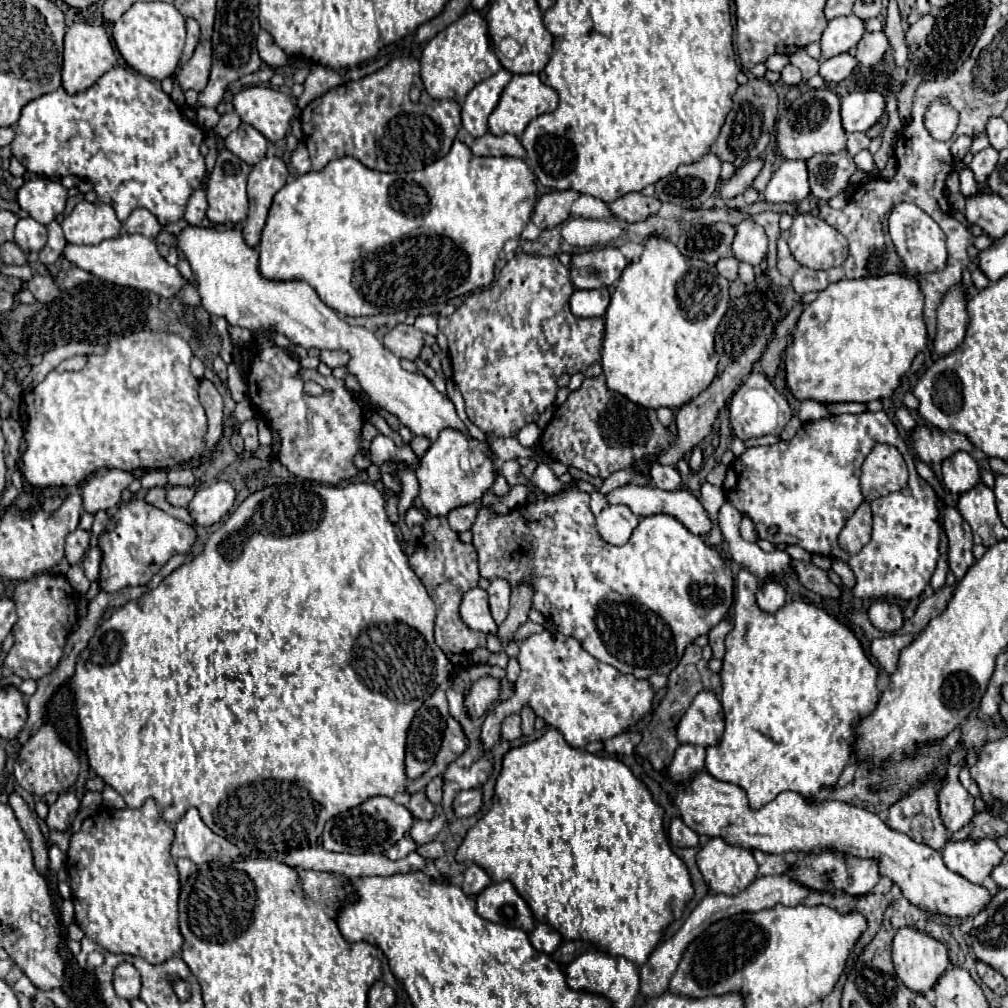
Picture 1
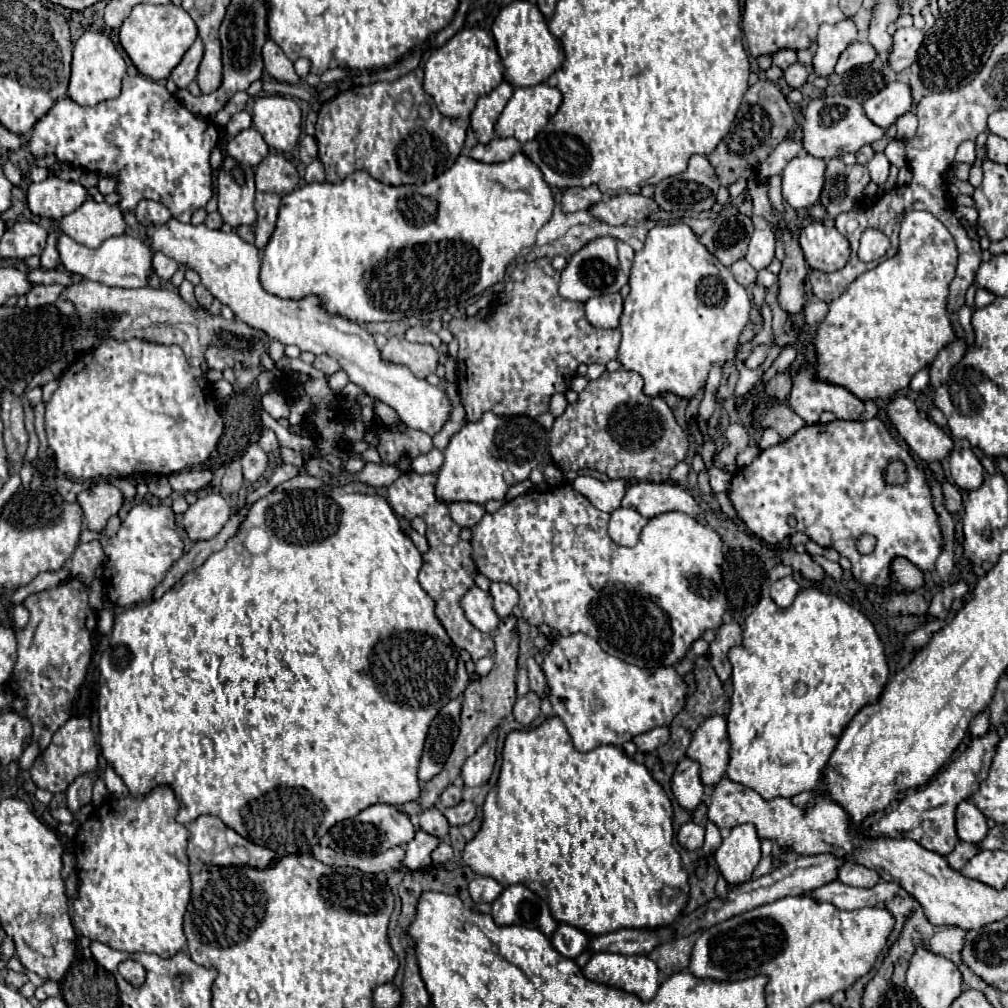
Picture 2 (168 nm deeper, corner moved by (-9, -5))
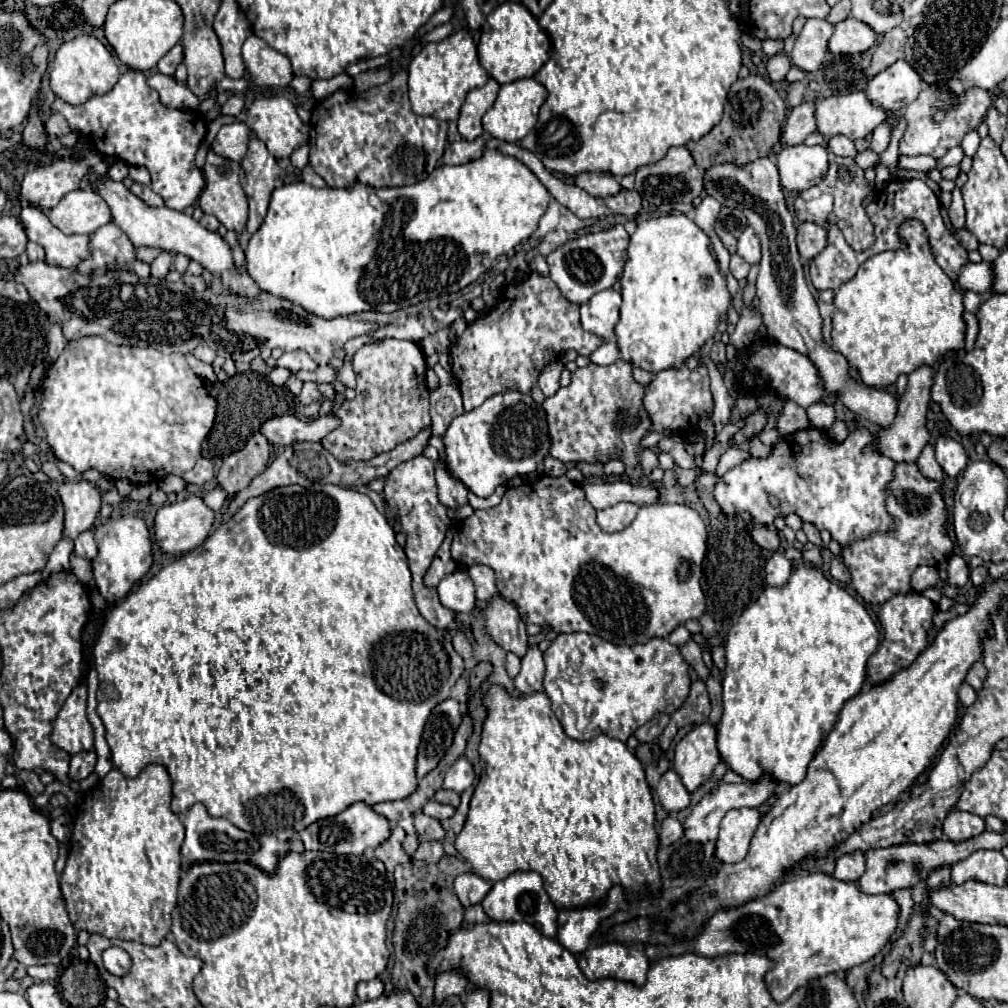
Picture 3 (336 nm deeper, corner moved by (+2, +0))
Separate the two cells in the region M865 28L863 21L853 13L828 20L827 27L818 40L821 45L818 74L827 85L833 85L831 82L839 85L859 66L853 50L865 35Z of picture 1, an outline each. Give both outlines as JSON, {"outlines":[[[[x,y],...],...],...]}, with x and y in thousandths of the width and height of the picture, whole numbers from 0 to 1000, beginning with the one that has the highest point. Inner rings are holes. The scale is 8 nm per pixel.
{"outlines":[[[[846,13],[843,16],[831,16],[821,20],[816,30],[813,45],[814,48],[813,62],[830,56],[836,52],[846,52],[854,37],[858,35],[859,26]]],[[[836,52],[813,62],[812,73],[816,76],[820,84],[826,84],[824,81],[832,84],[832,82],[840,78],[851,65],[846,52]]]]}

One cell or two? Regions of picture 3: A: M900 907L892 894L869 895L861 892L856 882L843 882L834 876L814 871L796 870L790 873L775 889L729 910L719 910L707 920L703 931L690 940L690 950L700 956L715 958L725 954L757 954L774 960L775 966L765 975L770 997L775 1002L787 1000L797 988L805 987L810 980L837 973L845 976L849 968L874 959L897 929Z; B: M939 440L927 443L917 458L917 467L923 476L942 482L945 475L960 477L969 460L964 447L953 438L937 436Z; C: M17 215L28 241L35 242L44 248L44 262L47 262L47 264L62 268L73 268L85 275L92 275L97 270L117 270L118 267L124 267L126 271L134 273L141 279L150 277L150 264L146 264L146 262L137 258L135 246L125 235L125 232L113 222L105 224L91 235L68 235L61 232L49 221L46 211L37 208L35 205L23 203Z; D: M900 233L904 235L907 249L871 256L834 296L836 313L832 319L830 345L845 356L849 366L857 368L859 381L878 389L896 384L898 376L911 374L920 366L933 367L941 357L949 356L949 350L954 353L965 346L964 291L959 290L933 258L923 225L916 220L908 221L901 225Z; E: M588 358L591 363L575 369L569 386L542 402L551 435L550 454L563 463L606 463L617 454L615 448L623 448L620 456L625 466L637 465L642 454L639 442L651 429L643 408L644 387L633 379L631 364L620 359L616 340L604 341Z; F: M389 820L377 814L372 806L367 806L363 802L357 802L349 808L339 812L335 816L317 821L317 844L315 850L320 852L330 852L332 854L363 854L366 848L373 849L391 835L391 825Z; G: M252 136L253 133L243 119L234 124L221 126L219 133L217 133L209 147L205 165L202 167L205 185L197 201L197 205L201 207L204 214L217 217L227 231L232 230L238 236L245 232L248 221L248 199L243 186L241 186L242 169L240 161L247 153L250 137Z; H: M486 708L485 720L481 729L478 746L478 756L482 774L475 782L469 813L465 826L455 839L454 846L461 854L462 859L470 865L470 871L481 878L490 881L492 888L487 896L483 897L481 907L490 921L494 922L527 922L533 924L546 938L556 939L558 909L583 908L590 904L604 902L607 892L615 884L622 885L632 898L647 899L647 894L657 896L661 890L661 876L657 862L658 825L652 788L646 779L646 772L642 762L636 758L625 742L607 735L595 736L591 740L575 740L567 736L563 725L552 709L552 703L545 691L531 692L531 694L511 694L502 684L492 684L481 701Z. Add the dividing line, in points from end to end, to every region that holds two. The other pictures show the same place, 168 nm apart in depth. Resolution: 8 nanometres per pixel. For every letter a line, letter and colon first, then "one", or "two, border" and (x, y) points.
A: one
B: two, border (933, 442), (935, 459), (945, 474)
C: two, border (90, 235), (87, 244), (88, 256), (74, 269)
D: one
E: two, border (620, 359), (607, 365), (591, 363)
F: one
G: two, border (209, 150), (224, 157), (239, 162)
H: two, border (492, 883), (502, 879), (512, 871), (532, 869), (538, 873), (550, 901), (558, 908)

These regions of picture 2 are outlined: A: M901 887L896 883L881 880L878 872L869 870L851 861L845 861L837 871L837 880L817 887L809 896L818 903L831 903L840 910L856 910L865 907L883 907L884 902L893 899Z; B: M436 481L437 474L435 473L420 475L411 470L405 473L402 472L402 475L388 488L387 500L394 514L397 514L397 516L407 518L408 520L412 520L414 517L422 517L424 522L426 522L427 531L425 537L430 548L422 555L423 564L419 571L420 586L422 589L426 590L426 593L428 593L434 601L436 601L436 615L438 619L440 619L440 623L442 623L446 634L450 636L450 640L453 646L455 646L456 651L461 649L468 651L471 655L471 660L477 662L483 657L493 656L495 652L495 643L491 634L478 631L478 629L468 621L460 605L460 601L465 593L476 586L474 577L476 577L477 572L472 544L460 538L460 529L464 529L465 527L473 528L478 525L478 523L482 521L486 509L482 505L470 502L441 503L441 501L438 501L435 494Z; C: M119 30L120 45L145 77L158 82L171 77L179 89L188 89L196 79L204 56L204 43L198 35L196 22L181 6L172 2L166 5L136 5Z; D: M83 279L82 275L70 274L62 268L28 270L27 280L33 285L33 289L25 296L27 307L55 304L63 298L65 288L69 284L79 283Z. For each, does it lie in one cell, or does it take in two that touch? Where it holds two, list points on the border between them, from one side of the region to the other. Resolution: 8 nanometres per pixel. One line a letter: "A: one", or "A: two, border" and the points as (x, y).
A: two, border (837, 880), (844, 884), (864, 888), (872, 886), (880, 880)
B: two, border (449, 504), (449, 514), (459, 529)
C: two, border (198, 35), (185, 51), (170, 76)
D: two, border (33, 286), (61, 283), (65, 287)

